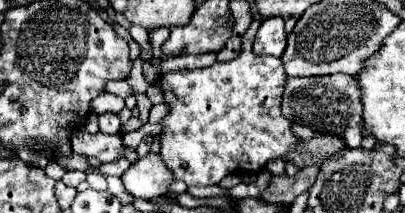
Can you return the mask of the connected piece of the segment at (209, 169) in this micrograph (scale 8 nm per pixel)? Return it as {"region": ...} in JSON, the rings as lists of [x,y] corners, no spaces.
{"region":[[[253,20],[247,34],[243,36],[241,54],[231,62],[217,62],[209,68],[193,72],[169,72],[163,74],[159,84],[165,94],[165,102],[171,106],[171,112],[163,120],[165,132],[161,134],[163,146],[161,156],[171,168],[175,180],[187,184],[211,186],[219,184],[227,174],[233,172],[257,172],[271,158],[285,158],[287,152],[295,150],[299,138],[291,134],[291,122],[281,114],[281,94],[285,88],[285,70],[279,58],[273,56],[255,56],[251,46],[259,20]]]}

